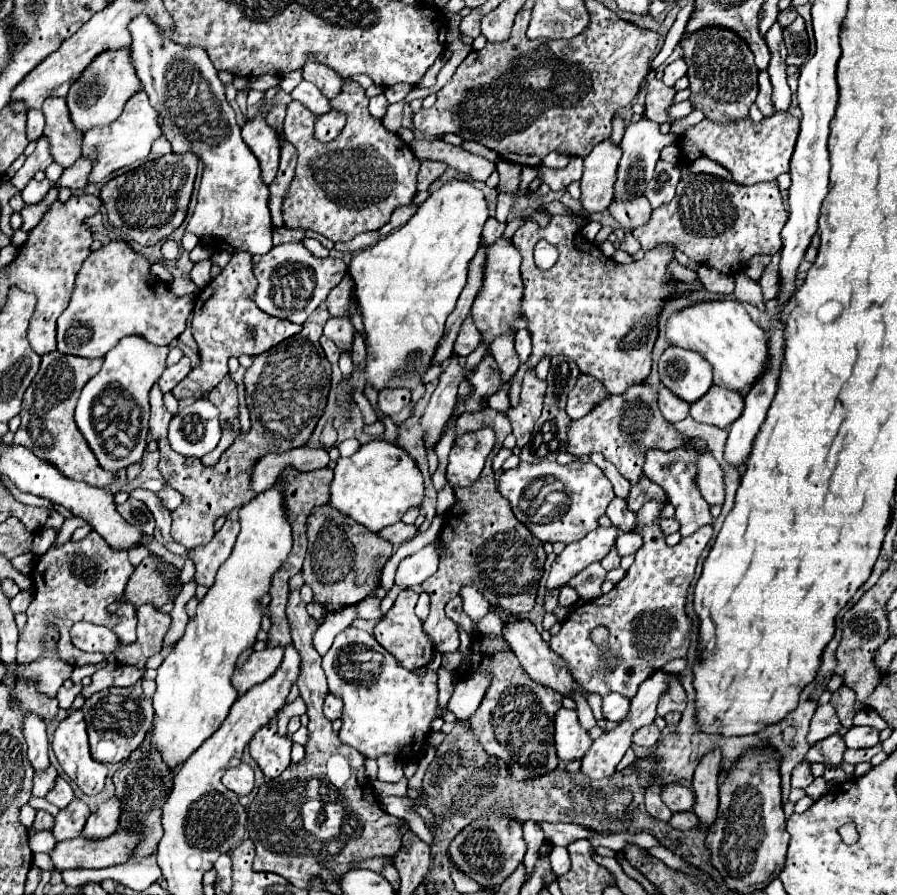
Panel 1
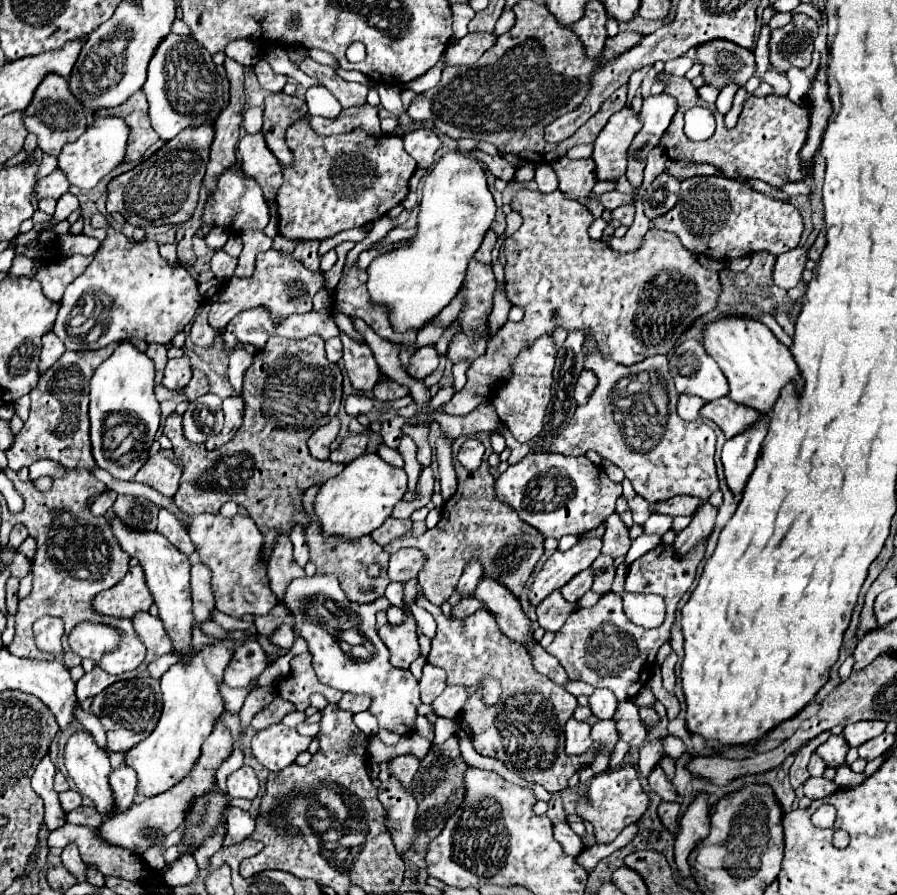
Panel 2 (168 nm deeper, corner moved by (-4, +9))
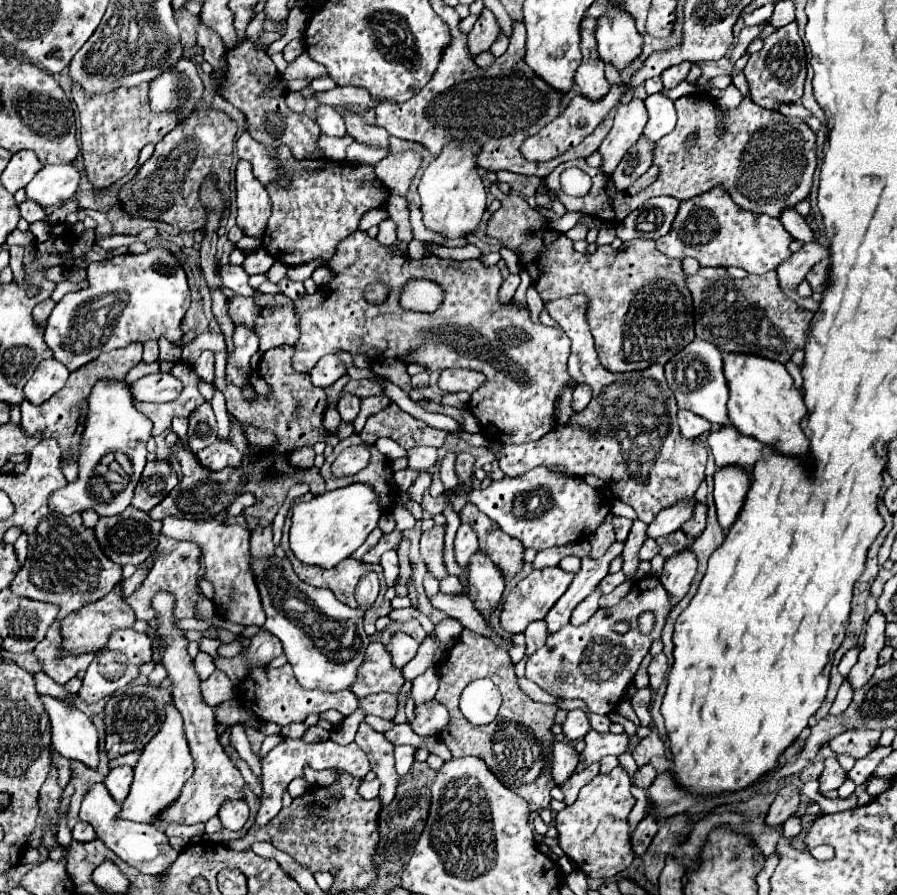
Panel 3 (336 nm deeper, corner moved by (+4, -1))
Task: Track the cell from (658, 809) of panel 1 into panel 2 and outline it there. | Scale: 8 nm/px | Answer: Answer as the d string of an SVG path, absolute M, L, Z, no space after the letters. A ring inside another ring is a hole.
M659 740L645 742L641 746L641 750L639 750L639 772L647 778L663 756L665 756L665 750L663 750L663 746L661 746Z

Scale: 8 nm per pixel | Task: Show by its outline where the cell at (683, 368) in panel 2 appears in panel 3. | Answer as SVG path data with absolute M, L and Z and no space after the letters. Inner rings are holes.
M693 340L665 364L665 376L669 388L677 398L679 408L691 410L693 414L709 420L719 428L729 424L729 410L727 410L729 386L723 374L723 354L721 350L717 350L717 346L703 340Z

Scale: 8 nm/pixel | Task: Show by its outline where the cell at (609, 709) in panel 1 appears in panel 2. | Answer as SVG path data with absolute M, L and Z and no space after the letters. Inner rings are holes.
M601 688L601 690L595 690L591 696L589 696L589 708L591 712L599 718L599 720L605 720L605 718L613 718L613 714L617 712L617 696L609 690L609 688Z

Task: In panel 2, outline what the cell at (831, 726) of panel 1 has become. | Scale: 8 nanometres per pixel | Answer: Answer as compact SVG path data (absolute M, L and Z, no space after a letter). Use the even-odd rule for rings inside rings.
M831 730L827 732L821 732L819 736L815 736L813 740L809 740L805 746L801 746L801 750L797 752L795 756L795 762L789 770L789 778L791 778L791 786L793 788L799 788L807 778L809 778L809 772L807 772L807 762L809 762L809 756L817 750L819 744L823 744L827 740L827 736L831 734Z

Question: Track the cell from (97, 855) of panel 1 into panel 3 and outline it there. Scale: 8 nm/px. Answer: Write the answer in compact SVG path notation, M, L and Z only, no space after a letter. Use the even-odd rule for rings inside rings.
M161 592L153 598L153 608L157 610L157 618L161 622L161 626L157 628L157 632L165 638L165 650L163 650L163 658L161 664L167 670L169 680L173 682L171 690L173 690L173 702L175 708L181 712L183 722L185 722L185 738L189 742L191 748L191 756L195 760L195 772L189 778L189 782L185 782L183 792L181 792L181 800L177 800L169 810L165 810L165 822L157 822L157 828L165 828L171 822L177 824L197 824L197 822L207 822L209 818L213 818L217 814L217 810L229 802L229 800L243 800L245 792L245 780L241 776L241 772L235 768L235 764L231 762L231 758L225 754L223 746L217 740L217 720L213 714L211 706L205 706L201 692L199 692L199 676L193 668L193 660L189 658L185 646L187 640L183 638L183 630L179 630L175 626L175 618L173 618L173 596Z

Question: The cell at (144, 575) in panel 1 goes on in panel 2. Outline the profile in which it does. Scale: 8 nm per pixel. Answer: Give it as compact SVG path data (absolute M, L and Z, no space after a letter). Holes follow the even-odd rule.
M135 566L127 572L127 576L117 582L111 590L105 590L95 596L93 606L101 614L109 614L115 618L133 618L133 614L141 610L149 610L153 604L153 596L149 592L145 572L141 566Z

